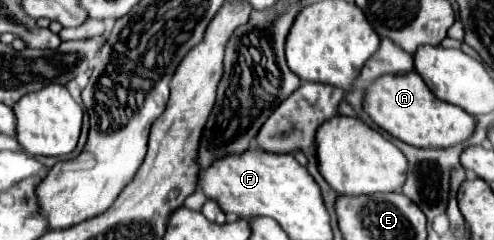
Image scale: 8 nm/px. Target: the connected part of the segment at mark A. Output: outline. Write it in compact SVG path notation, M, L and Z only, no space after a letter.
M408 72L406 76L382 76L374 80L368 88L364 110L376 126L416 148L450 148L466 142L476 130L476 120L468 112L436 98L416 72Z

